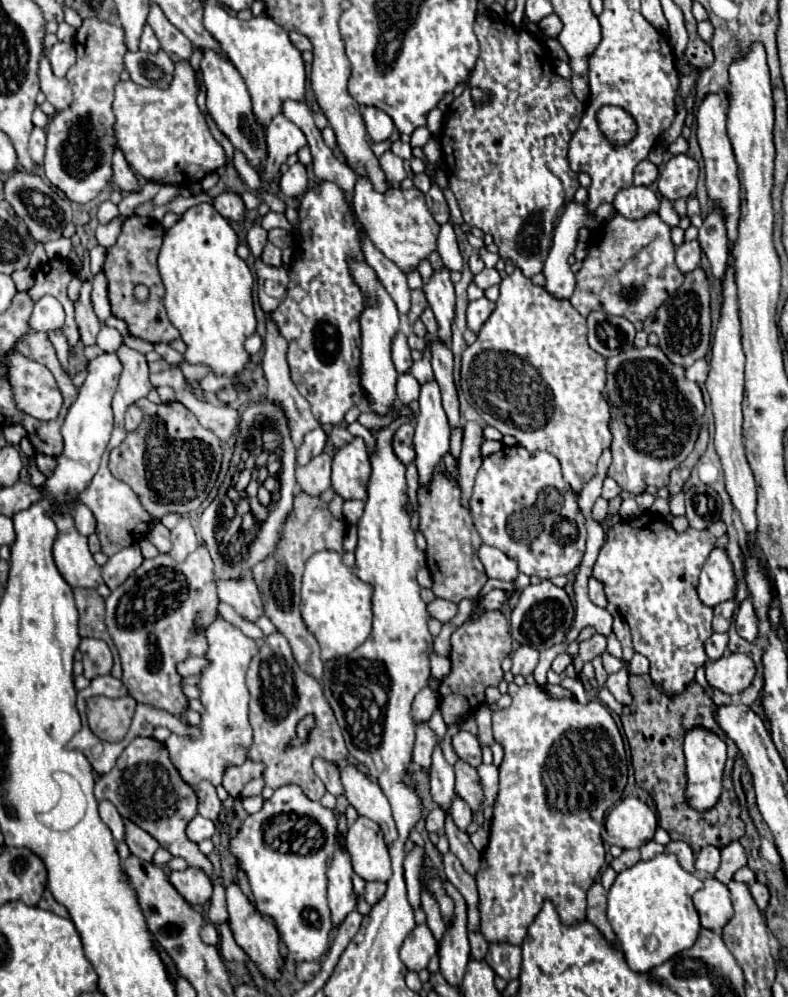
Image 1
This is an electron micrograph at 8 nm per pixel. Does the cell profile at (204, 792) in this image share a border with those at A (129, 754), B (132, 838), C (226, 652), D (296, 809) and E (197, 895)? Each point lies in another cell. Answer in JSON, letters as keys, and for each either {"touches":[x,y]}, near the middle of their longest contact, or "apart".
{"A":{"touches":[197,800]},"B":"apart","C":{"touches":[208,780]},"D":"apart","E":"apart"}

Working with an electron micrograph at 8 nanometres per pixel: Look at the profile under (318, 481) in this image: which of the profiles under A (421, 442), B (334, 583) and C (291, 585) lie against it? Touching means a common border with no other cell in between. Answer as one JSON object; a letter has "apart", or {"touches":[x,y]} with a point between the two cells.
{"A":"apart","B":"apart","C":{"touches":[308,493]}}

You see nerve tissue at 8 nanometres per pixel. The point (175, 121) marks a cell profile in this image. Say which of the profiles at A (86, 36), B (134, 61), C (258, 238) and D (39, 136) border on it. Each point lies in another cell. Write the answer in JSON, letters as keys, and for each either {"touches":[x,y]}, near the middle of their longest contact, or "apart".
{"A":{"touches":[113,114]},"B":{"touches":[154,85]},"C":"apart","D":"apart"}

